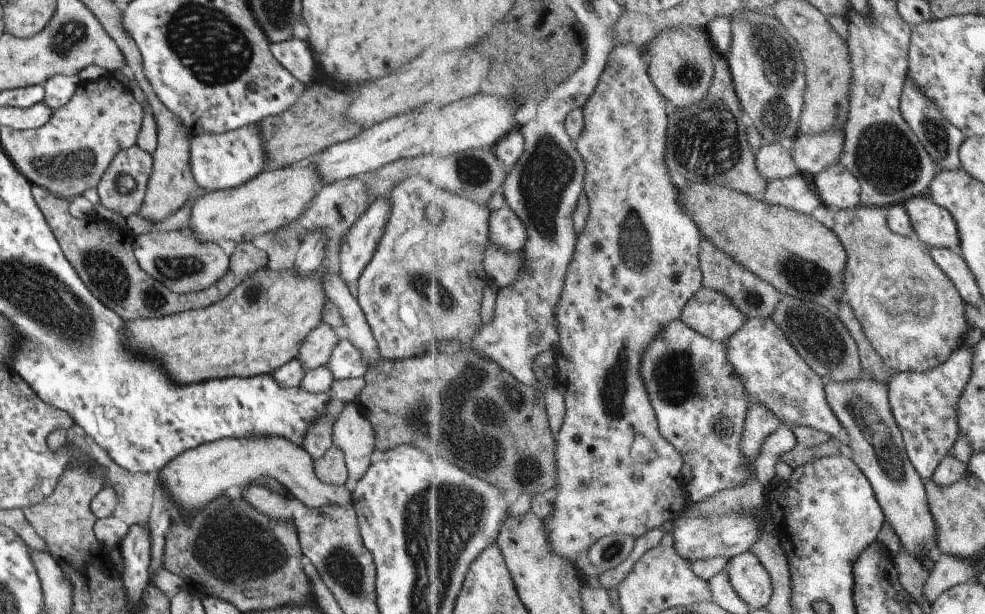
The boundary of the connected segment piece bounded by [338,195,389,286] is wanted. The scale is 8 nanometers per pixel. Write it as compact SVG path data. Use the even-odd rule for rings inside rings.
M385 195L376 197L368 208L353 222L343 237L339 252L338 276L345 286L351 286L373 255L373 250L385 230L389 218L389 202Z

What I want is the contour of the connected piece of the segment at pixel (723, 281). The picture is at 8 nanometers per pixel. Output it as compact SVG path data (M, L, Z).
M703 238L700 252L701 271L704 275L704 287L711 290L719 290L736 304L739 310L743 311L750 318L772 317L777 309L777 304L783 300L783 294L780 293L771 282L765 278L759 278L759 274L749 272L743 264L739 264L733 256L721 252L711 240Z

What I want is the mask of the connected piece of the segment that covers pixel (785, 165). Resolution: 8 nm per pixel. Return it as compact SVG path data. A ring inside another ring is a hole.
M765 142L756 154L757 168L767 182L799 175L792 143Z

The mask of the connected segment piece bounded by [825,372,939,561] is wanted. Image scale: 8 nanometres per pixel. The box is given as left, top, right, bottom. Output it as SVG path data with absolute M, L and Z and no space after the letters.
M866 372L866 376L857 380L857 382L826 382L825 396L832 407L837 418L840 419L844 429L848 433L849 446L852 451L852 459L860 467L860 470L868 476L872 483L873 490L877 492L877 499L880 500L881 508L885 512L886 522L889 522L895 532L901 538L901 544L909 555L921 557L921 552L934 554L936 561L939 553L937 544L937 520L932 514L932 508L929 506L927 484L909 460L908 451L905 449L905 434L901 433L895 424L893 414L890 413L889 394L885 382L877 382Z

